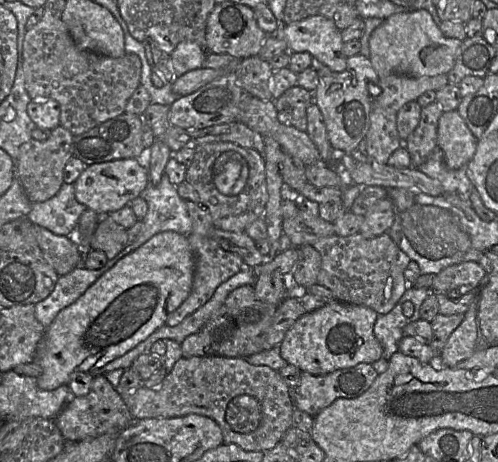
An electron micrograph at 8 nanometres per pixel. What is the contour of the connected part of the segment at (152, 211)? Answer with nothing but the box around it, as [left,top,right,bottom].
[129,174,192,254]

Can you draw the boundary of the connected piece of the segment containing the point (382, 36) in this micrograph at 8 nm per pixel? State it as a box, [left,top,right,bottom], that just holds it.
[369,10,462,79]

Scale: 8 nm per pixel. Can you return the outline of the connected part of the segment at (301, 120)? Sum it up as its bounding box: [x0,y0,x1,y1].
[273,84,314,131]

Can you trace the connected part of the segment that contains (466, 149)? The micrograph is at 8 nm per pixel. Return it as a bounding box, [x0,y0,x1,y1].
[437,110,478,170]

